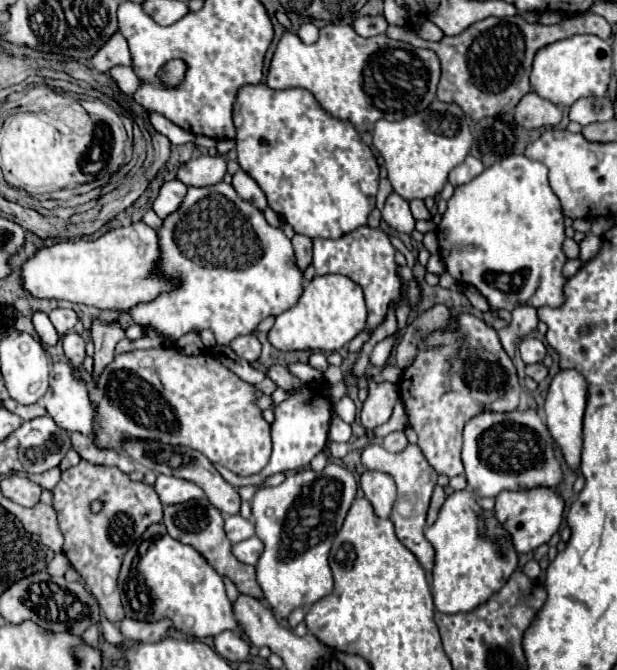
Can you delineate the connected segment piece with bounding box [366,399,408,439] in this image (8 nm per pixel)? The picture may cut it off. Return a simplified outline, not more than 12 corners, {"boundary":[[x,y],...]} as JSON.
{"boundary":[[398,399],[391,418],[375,429],[366,429],[369,438],[404,431],[408,416]]}

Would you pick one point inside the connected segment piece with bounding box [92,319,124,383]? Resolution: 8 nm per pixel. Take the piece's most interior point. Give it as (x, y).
(105, 337)

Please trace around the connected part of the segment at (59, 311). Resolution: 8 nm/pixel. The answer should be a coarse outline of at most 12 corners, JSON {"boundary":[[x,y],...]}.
{"boundary":[[56,307],[50,321],[58,335],[66,335],[76,327],[74,309]]}

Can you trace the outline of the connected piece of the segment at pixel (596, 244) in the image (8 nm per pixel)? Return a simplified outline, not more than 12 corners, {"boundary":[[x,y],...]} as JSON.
{"boundary":[[592,233],[580,245],[580,261],[592,259],[600,251],[600,239]]}

